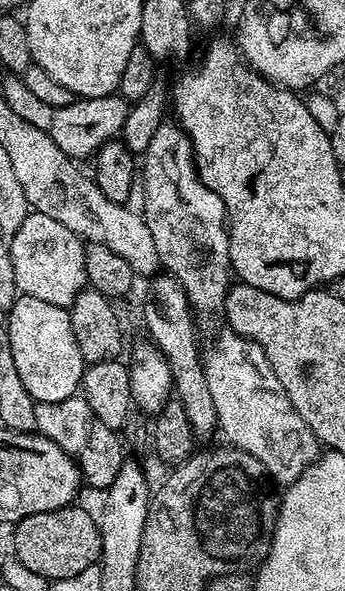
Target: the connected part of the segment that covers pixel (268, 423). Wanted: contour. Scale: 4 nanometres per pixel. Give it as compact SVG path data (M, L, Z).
M226 329L202 356L205 380L212 393L218 418L217 430L226 434L225 442L239 447L244 453L252 453L260 465L266 467L275 484L294 483L311 467L320 454L318 439L308 425L296 413L288 393L280 385L268 357L256 341L237 335Z

